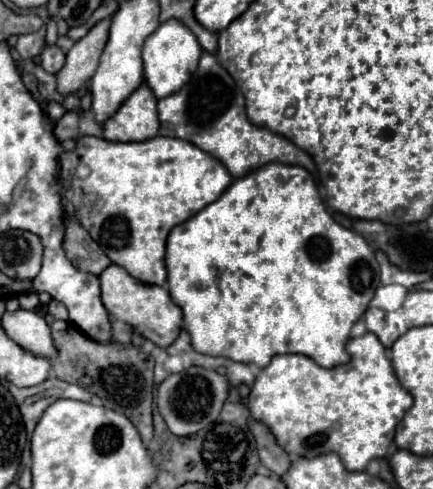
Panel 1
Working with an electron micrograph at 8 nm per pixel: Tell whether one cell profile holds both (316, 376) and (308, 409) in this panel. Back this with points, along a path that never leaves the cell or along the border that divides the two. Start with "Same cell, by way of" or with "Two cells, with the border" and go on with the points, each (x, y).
Same cell, by way of (299, 415)

